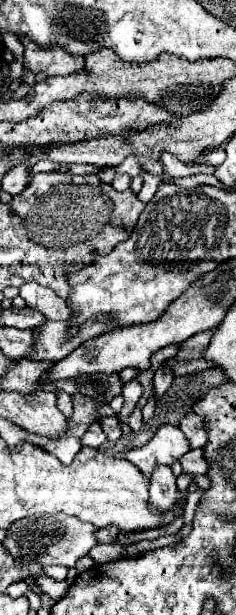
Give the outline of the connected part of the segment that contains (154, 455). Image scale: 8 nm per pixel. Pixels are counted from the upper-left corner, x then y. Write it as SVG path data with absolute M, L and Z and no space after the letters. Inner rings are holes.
M160 426L154 438L142 446L126 452L126 460L136 464L140 472L150 478L156 464L172 464L190 450L188 438L176 426Z

